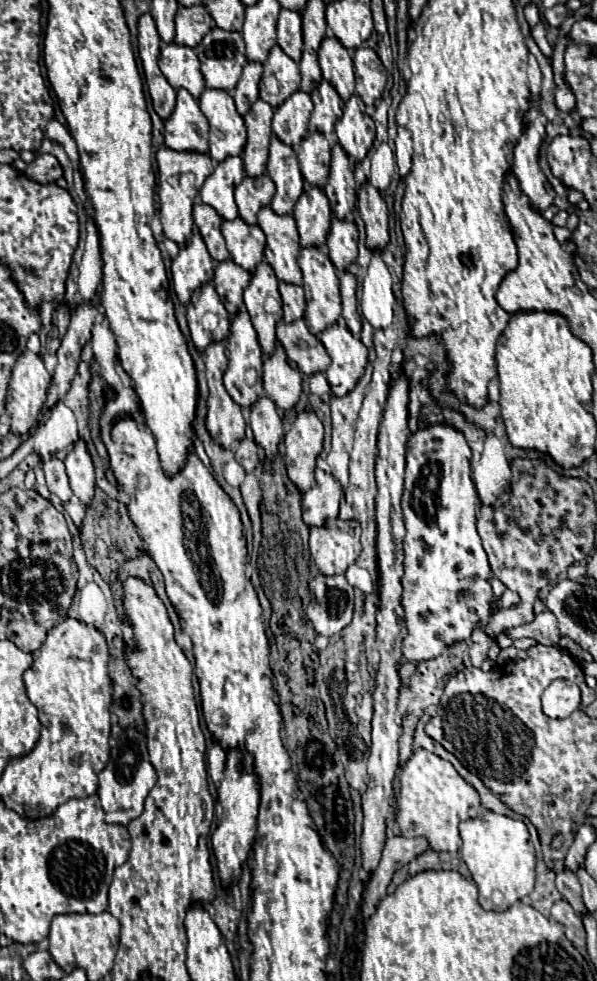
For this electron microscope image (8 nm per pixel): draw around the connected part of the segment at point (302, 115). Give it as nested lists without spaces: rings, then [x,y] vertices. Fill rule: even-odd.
[[[296,90],[290,98],[286,98],[276,110],[272,120],[272,130],[282,142],[294,146],[308,134],[308,118],[312,112],[310,94]]]

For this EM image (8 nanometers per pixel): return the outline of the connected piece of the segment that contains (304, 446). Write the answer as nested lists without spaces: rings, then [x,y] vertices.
[[[298,412],[292,428],[286,432],[286,470],[300,492],[314,486],[316,458],[322,452],[324,428],[320,418],[310,412]]]

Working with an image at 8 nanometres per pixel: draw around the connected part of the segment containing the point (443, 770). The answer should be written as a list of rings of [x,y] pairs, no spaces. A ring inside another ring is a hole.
[[[416,750],[402,768],[400,794],[398,794],[398,816],[400,834],[404,838],[426,838],[428,848],[434,852],[458,852],[462,846],[458,824],[478,816],[482,810],[478,792],[466,784],[450,762],[438,758],[428,750]]]

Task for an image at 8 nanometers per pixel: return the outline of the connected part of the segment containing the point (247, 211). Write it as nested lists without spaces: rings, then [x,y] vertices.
[[[266,172],[258,178],[246,176],[236,186],[236,204],[240,218],[248,224],[256,224],[256,212],[262,206],[268,206],[272,196],[274,196],[274,182]]]

